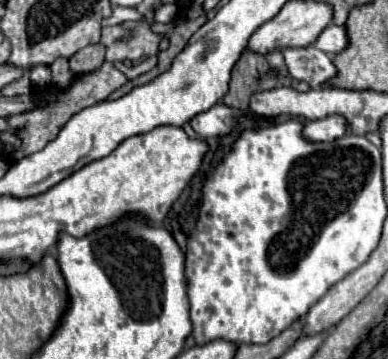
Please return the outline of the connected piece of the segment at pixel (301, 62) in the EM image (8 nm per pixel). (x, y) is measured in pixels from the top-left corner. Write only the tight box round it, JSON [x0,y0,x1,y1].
[283,45,335,89]

